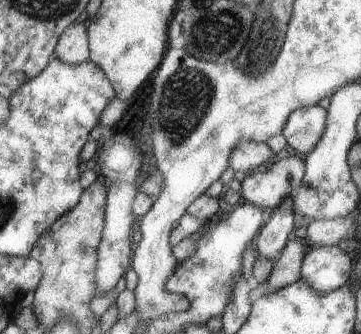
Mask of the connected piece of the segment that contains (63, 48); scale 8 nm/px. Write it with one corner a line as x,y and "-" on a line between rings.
73,23
57,41
54,57
68,65
89,61
88,34
85,25

